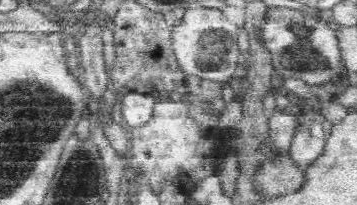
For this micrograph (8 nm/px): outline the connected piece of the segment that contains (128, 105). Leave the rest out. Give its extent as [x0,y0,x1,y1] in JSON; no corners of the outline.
[120,92,155,130]

